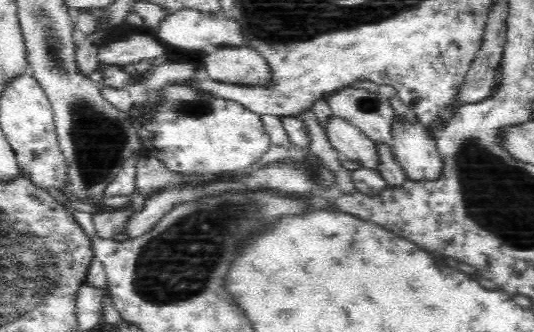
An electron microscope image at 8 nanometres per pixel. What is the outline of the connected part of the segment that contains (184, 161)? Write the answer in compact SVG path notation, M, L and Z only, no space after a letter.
M169 85L169 101L155 113L155 119L137 127L142 153L165 163L167 170L195 176L225 175L242 172L256 163L272 144L261 121L261 115L244 105L215 97L187 85Z

